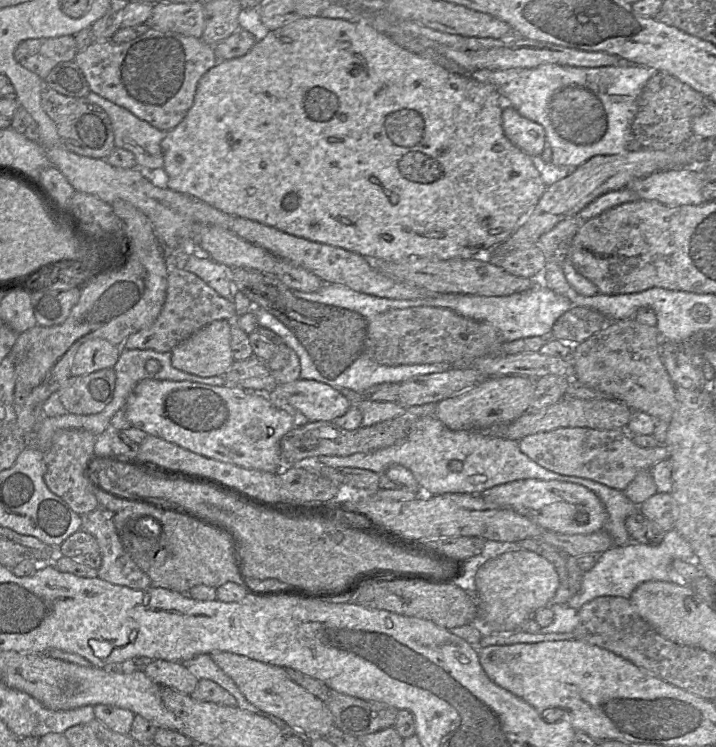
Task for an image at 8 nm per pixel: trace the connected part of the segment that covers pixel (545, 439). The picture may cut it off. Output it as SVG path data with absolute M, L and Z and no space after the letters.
M581 427L557 428L528 435L519 441L521 451L538 465L552 472L590 479L610 488L624 491L641 470L669 459L666 445L642 448L633 441L626 429L598 430Z

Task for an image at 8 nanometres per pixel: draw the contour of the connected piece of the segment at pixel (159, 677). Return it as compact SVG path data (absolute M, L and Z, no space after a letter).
M153 660L143 672L161 687L171 688L184 695L191 695L199 681L181 662Z

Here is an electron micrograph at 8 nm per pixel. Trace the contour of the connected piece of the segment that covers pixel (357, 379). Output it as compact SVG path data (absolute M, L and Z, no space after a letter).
M361 353L352 364L334 379L329 379L327 385L341 386L357 393L363 393L373 385L383 383L400 384L412 377L443 372L452 364L409 364L387 366L377 363Z

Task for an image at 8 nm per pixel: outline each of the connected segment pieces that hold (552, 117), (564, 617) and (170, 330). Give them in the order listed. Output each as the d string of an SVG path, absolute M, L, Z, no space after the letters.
M542 64L535 68L511 68L507 70L488 70L480 69L472 74L475 79L492 84L497 88L502 97L507 101L507 105L513 107L520 115L543 126L546 134L546 143L552 149L552 163L556 166L565 166L570 169L576 169L594 156L599 155L620 155L626 152L626 145L632 139L632 123L638 112L638 103L640 94L648 82L659 71L638 65L624 66L602 66L594 68L561 66L557 64Z
M675 529L665 532L662 542L658 545L645 545L631 541L624 546L613 546L598 555L594 567L585 572L581 589L567 604L554 604L553 622L542 628L542 634L573 633L579 622L579 610L589 601L602 596L623 597L629 599L633 591L647 581L676 581L672 563L674 560L694 561L694 553L689 542Z
M170 266L166 299L160 314L151 325L130 334L121 348L171 352L180 342L207 324L215 320L233 321L236 317L234 301L220 296L196 274L177 266Z

